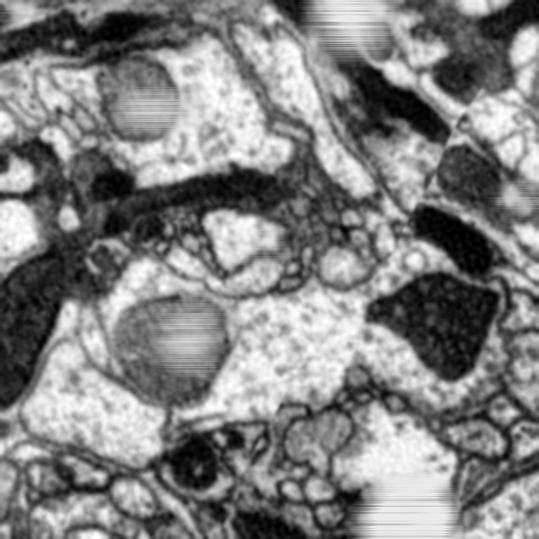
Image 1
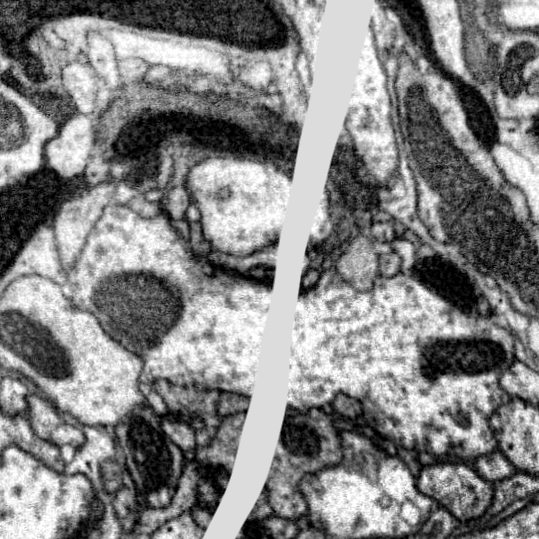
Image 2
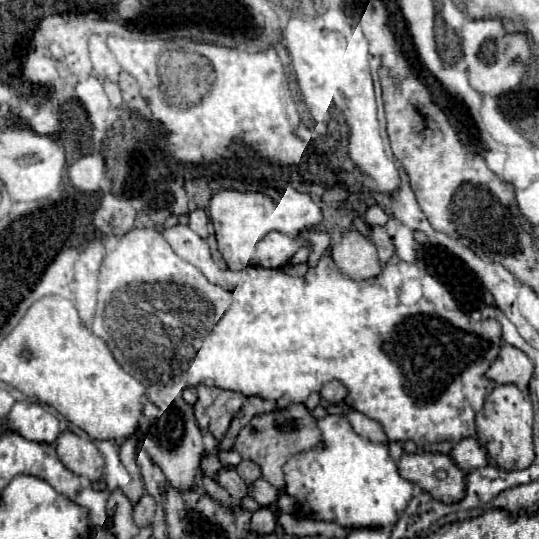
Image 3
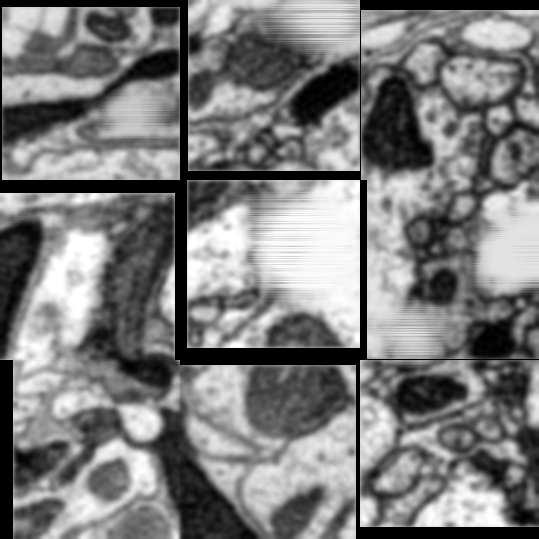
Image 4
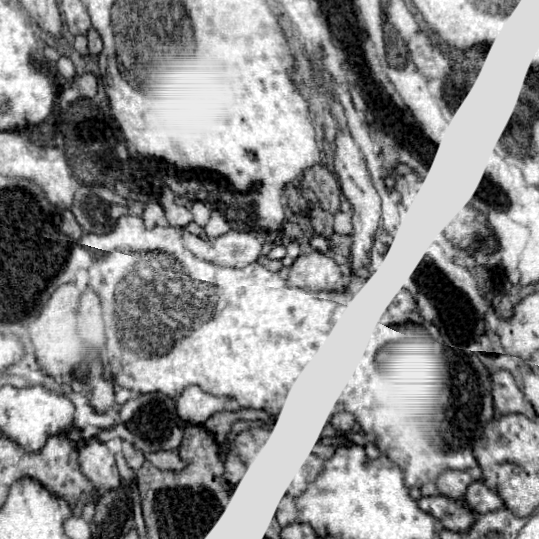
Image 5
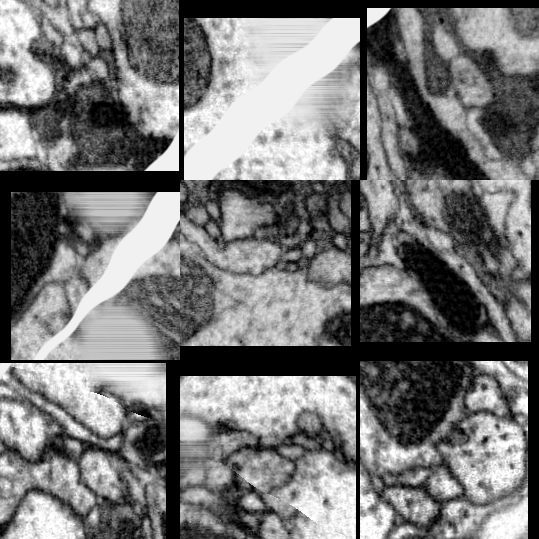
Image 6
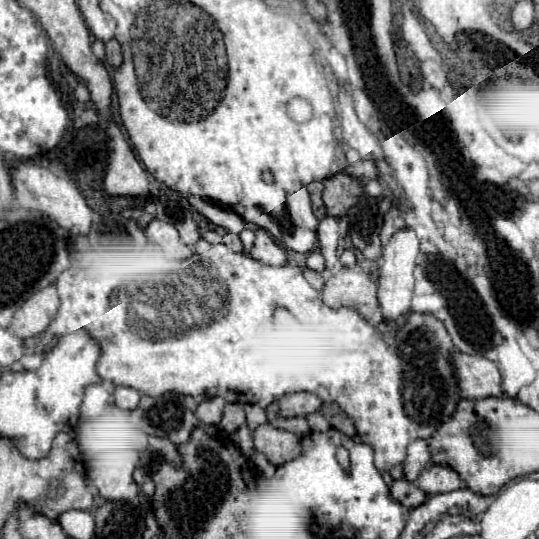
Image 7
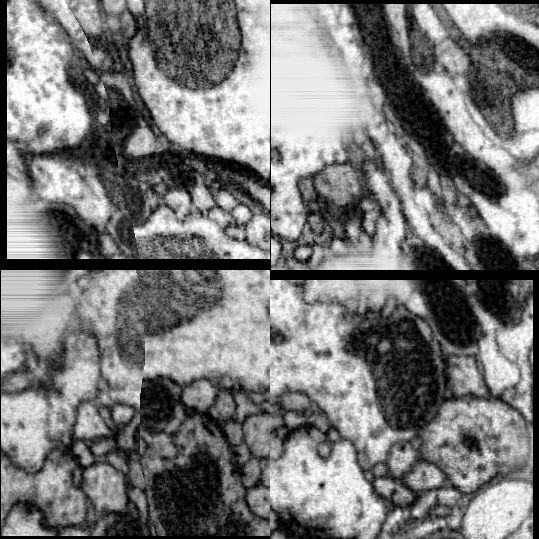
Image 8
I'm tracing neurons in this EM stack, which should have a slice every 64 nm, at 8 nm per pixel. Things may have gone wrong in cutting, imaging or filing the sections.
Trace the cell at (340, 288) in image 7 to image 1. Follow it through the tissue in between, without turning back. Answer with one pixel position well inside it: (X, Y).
(341, 266)

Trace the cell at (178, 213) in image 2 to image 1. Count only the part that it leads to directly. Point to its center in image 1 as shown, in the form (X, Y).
(190, 241)

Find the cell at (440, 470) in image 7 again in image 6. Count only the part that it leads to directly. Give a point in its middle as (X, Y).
(443, 486)

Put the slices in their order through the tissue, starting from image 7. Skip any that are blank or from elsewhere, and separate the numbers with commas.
7, 8, 5, 6, 1, 3, 4, 2

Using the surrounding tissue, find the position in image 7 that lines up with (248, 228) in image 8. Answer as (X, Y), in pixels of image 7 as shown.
(255, 249)

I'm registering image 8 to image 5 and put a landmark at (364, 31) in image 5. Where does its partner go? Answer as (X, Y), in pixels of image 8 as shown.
(394, 34)

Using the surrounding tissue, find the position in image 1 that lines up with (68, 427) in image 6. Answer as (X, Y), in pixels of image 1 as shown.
(97, 466)

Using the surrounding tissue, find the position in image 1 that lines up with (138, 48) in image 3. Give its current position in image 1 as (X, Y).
(87, 82)

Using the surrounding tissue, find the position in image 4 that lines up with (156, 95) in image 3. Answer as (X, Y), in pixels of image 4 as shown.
(60, 353)

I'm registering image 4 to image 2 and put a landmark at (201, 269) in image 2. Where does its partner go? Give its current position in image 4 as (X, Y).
(276, 302)

